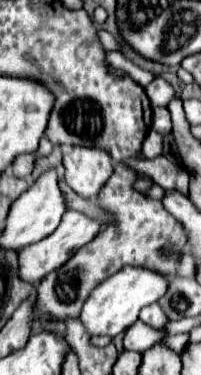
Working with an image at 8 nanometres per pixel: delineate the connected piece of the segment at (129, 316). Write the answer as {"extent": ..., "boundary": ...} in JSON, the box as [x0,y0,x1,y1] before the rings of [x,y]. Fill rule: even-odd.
{"extent":[80,267,170,337],"boundary":[[[124,267],[118,273],[114,273],[112,277],[104,279],[86,299],[84,309],[82,309],[82,317],[80,321],[84,323],[84,327],[92,333],[92,335],[110,335],[116,337],[118,333],[126,331],[130,325],[134,325],[138,321],[138,313],[140,309],[156,303],[160,297],[164,297],[164,293],[168,291],[170,279],[152,271],[152,269],[144,269],[144,267]]]}

